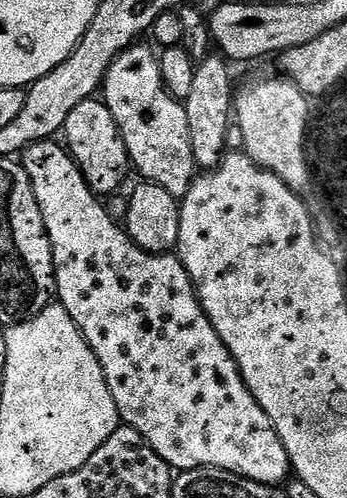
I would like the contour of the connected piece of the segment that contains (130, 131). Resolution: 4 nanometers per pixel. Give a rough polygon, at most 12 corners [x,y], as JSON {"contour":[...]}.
{"contour":[[138,42],[110,66],[108,119],[140,179],[180,202],[199,172],[184,103]]}

